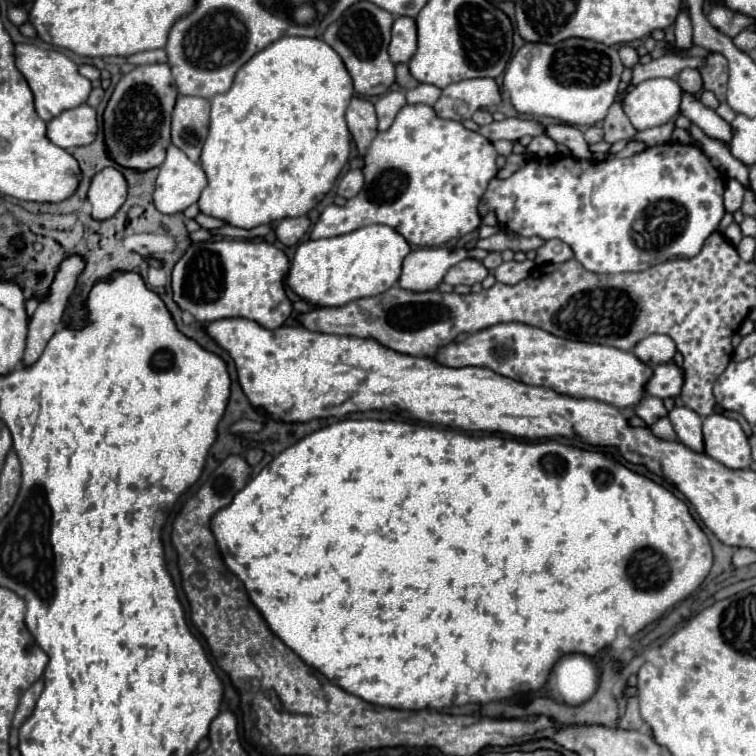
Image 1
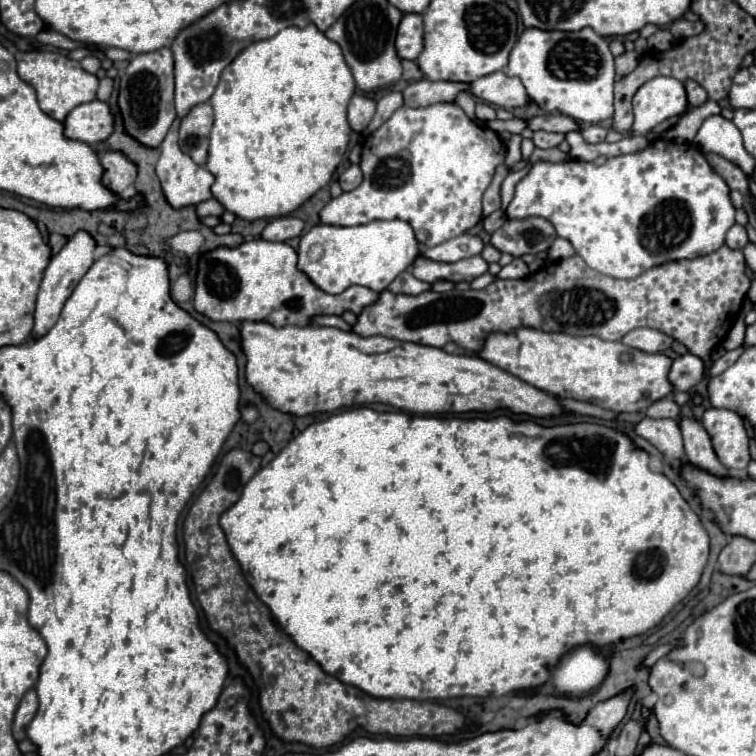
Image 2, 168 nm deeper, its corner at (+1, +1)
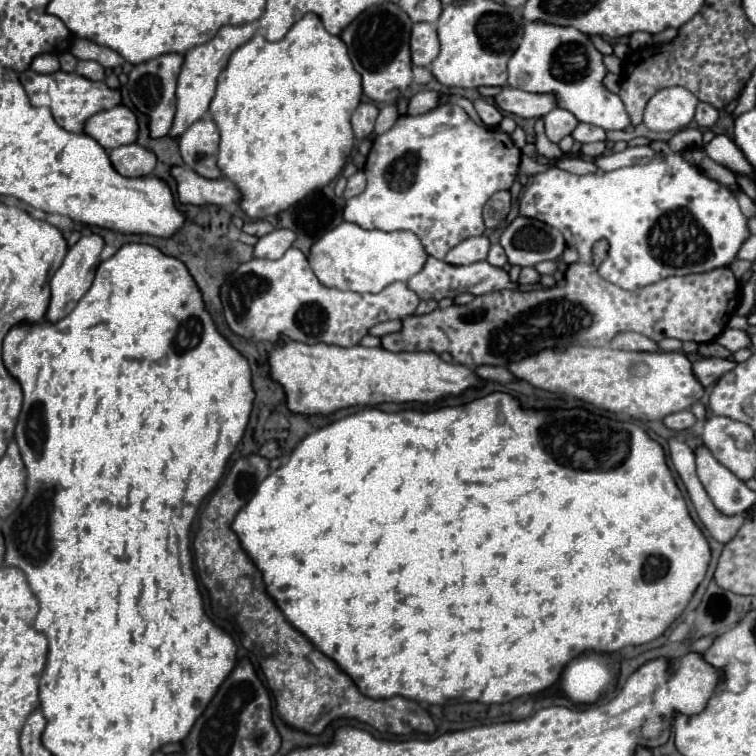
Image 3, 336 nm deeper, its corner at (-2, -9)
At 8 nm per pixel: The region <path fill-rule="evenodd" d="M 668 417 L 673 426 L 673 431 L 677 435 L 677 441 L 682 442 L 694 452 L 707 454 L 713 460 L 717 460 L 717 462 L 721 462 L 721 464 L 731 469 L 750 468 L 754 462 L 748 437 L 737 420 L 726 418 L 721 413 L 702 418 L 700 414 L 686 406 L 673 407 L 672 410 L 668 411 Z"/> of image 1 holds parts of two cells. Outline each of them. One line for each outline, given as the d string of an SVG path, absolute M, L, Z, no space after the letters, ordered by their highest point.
M675 406L668 411L669 421L677 435L677 441L682 442L694 452L704 453L702 435L703 418L686 406Z
M721 413L703 418L704 454L731 469L750 468L754 462L749 441L737 420Z

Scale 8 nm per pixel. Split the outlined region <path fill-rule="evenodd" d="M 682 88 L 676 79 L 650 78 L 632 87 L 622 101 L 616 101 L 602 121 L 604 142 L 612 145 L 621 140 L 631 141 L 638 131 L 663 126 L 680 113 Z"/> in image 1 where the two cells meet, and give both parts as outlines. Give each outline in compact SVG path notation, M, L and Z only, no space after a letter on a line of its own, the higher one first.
M650 78L632 87L622 100L625 115L638 131L663 126L680 113L682 88L676 79Z
M616 101L610 106L601 125L604 131L604 142L610 145L621 140L631 141L638 132L625 115L622 101Z

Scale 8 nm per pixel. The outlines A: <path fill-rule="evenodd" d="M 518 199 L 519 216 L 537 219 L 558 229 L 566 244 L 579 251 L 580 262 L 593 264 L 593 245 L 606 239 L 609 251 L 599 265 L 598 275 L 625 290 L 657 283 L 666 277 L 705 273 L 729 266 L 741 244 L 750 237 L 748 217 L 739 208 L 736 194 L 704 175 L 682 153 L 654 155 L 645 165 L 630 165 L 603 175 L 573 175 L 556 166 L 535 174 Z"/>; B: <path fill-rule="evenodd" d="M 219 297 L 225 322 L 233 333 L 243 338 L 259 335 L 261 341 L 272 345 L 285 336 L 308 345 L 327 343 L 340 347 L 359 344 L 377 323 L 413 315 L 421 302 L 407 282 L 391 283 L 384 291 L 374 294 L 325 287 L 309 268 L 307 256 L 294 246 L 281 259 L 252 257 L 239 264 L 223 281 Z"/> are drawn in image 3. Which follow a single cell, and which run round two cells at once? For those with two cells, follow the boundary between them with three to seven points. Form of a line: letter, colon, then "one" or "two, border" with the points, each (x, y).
A: one
B: one

